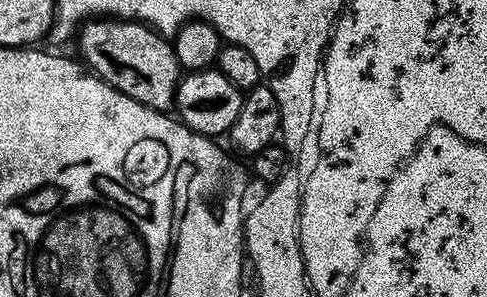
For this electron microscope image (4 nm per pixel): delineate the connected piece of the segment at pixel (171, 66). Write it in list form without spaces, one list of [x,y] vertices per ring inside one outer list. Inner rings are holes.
[[[103,18],[86,22],[79,38],[83,61],[97,77],[151,110],[168,112],[175,107],[182,67],[175,45],[165,35],[144,23]]]

